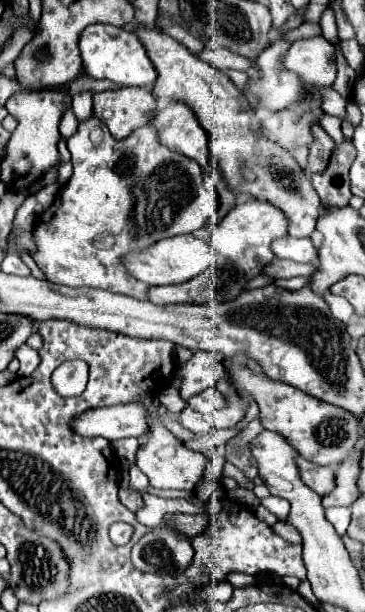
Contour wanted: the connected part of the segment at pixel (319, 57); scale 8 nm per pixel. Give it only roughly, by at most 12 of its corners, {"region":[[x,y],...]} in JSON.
{"region":[[322,36],[294,42],[282,64],[312,86],[336,80],[336,50]]}

